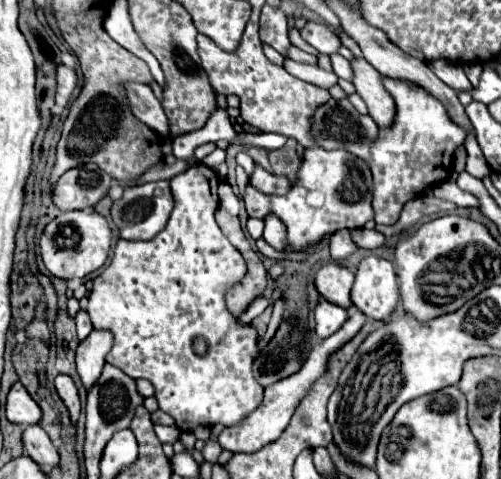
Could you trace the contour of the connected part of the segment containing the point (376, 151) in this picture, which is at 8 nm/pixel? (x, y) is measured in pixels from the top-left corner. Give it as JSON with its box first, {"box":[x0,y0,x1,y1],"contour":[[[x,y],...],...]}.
{"box":[367,78,465,224],"contour":[[[385,78],[383,86],[395,100],[395,120],[389,128],[379,128],[379,138],[375,138],[375,142],[371,146],[371,158],[367,160],[367,164],[371,166],[371,172],[375,178],[375,184],[373,184],[375,222],[377,224],[395,224],[399,220],[399,214],[401,214],[405,202],[421,196],[427,188],[449,180],[451,170],[453,170],[453,154],[465,142],[465,132],[447,118],[445,106],[437,98],[433,98],[425,90],[421,90],[419,86],[411,86],[409,82],[393,80],[393,78]]]}

